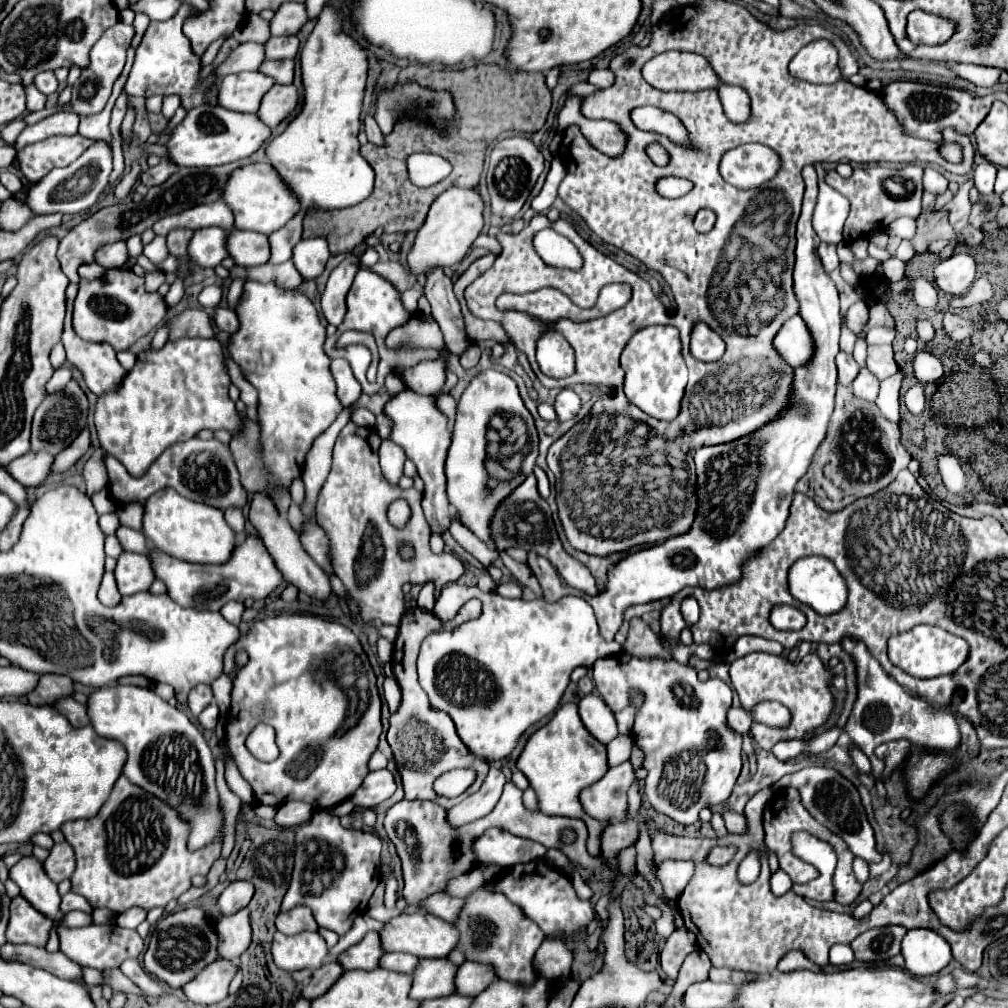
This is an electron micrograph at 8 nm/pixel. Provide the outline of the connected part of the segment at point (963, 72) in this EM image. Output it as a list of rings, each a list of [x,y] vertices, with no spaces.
[[[956,63],[949,66],[958,77],[968,80],[977,86],[989,88],[999,80],[1001,70],[974,64]]]

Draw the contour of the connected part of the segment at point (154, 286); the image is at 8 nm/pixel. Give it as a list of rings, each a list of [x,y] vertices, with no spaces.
[[[161,271],[145,273],[145,288],[148,292],[155,292],[165,282],[165,275]]]

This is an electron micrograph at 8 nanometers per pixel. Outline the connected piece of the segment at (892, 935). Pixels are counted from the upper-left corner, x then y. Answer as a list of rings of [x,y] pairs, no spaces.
[[[878,927],[862,933],[850,945],[854,949],[856,961],[888,961],[890,957],[900,953],[902,937],[906,935],[904,927]]]

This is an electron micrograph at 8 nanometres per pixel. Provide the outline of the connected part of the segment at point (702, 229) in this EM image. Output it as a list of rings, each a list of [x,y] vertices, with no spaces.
[[[700,209],[694,219],[694,227],[698,233],[708,233],[714,227],[714,221],[716,221],[716,215],[710,209]]]

